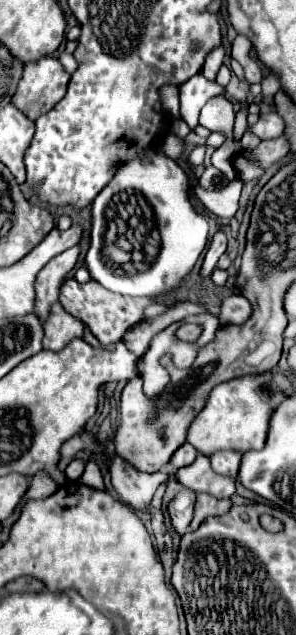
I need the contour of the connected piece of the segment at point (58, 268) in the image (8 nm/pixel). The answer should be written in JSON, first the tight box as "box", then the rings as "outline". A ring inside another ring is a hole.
{"box":[35,246,79,322],"outline":[[[73,246],[61,254],[57,254],[53,260],[47,262],[47,266],[37,274],[35,280],[35,292],[37,292],[37,302],[35,302],[35,314],[41,322],[49,318],[51,306],[57,302],[61,284],[67,278],[67,274],[75,268],[77,258],[79,258],[79,246]]]}

